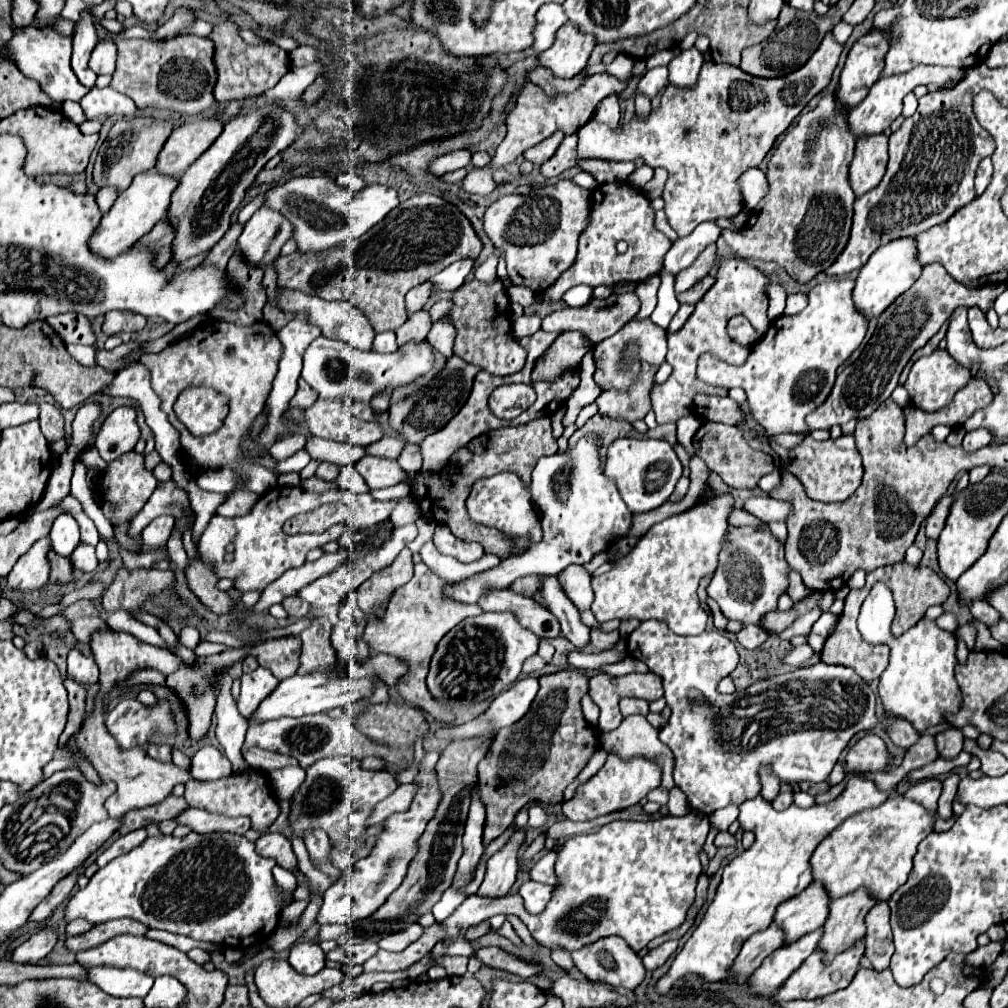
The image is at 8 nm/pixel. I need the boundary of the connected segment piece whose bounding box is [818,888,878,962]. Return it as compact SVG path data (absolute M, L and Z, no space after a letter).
M864 888L860 892L852 892L840 900L832 900L830 914L824 924L824 936L818 944L818 950L826 954L830 962L838 952L850 948L854 942L866 936L864 918L872 910L878 900L872 900Z

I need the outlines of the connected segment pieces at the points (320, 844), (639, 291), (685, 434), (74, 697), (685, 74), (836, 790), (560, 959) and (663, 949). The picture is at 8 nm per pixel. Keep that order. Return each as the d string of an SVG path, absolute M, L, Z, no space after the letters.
M314 830L314 832L304 832L302 836L304 844L306 844L306 850L310 854L310 858L316 862L316 866L326 872L328 876L334 876L334 880L338 880L342 876L342 870L334 868L330 862L328 862L328 848L330 848L330 840L328 840L328 834L326 832L320 832L320 830Z
M658 274L650 276L649 279L646 279L644 282L637 284L635 293L638 296L641 307L636 315L636 318L639 320L650 317L654 311L657 304L657 291L661 284Z
M688 414L688 416L680 418L676 424L678 424L678 444L682 444L686 448L686 452L688 452L690 458L696 456L696 450L694 450L694 446L692 446L690 440L692 440L694 432L700 428L700 420L694 414Z
M72 678L64 680L66 690L68 690L68 700L70 700L70 714L68 714L68 724L60 736L60 748L66 748L70 744L70 738L78 734L84 718L86 718L86 690L74 682Z
M692 46L690 50L680 52L668 64L670 70L670 84L678 88L690 88L696 84L700 68L702 68L702 54Z
M846 774L846 780L842 782L842 784L838 784L838 786L832 786L830 790L826 790L826 792L822 792L822 794L818 794L816 796L816 802L828 802L828 800L834 800L842 790L844 790L844 784L848 782L848 778L850 778L852 774Z
M562 948L552 950L551 958L558 966L564 968L567 971L570 971L575 968L575 965L571 958L571 954Z
M670 940L670 942L666 942L666 944L662 944L662 946L654 948L654 950L648 950L646 956L642 958L646 970L660 968L676 952L676 948L678 948L678 940Z

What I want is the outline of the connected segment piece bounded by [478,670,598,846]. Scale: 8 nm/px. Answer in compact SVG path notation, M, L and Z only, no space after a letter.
M562 670L556 674L548 674L538 678L540 690L532 708L524 714L524 720L512 724L512 728L502 728L490 746L486 758L478 764L478 794L486 804L486 826L484 826L484 846L488 846L494 838L498 838L504 830L512 826L516 812L528 802L548 802L558 804L564 798L564 788L580 774L586 766L588 758L598 748L598 734L594 728L584 720L580 698L588 692L588 674L580 670Z

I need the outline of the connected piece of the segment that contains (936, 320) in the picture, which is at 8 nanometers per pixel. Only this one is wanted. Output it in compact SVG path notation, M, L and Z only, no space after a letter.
M926 264L920 280L916 280L916 284L908 292L904 292L904 296L898 296L880 314L874 336L864 346L860 358L838 374L836 384L830 396L826 398L826 402L806 418L810 430L816 430L816 428L828 430L834 424L844 424L844 422L850 422L852 418L864 418L872 414L898 386L900 372L910 360L910 356L918 348L922 348L942 328L942 324L948 320L954 308L978 306L986 314L992 308L994 300L1004 290L1006 290L1006 284L966 288L956 280L952 280L952 276L948 276L942 264Z

